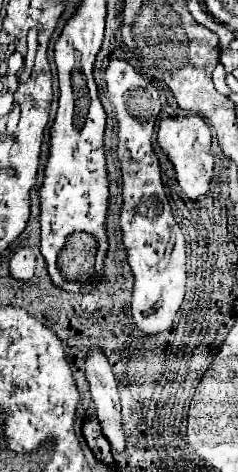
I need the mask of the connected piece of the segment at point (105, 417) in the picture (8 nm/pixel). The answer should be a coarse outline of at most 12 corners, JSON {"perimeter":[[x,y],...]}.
{"perimeter":[[93,350],[85,362],[97,420],[125,456],[121,402],[111,366]]}

